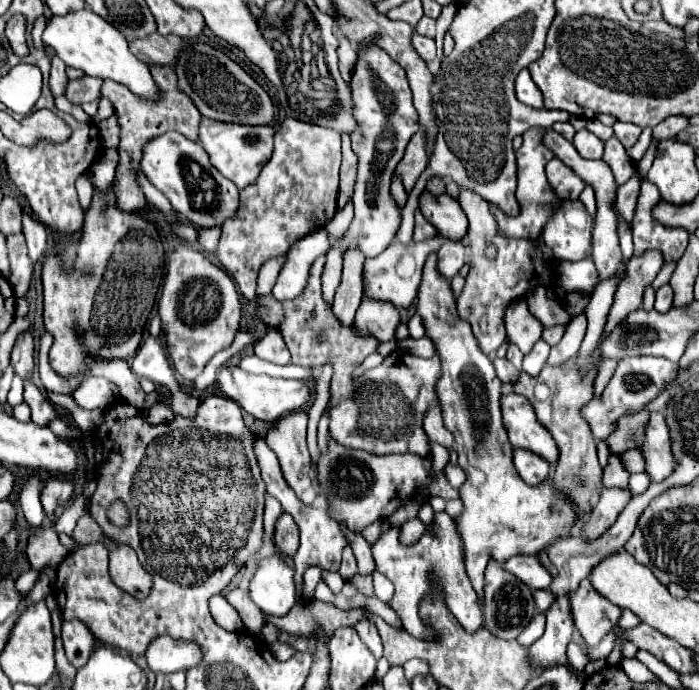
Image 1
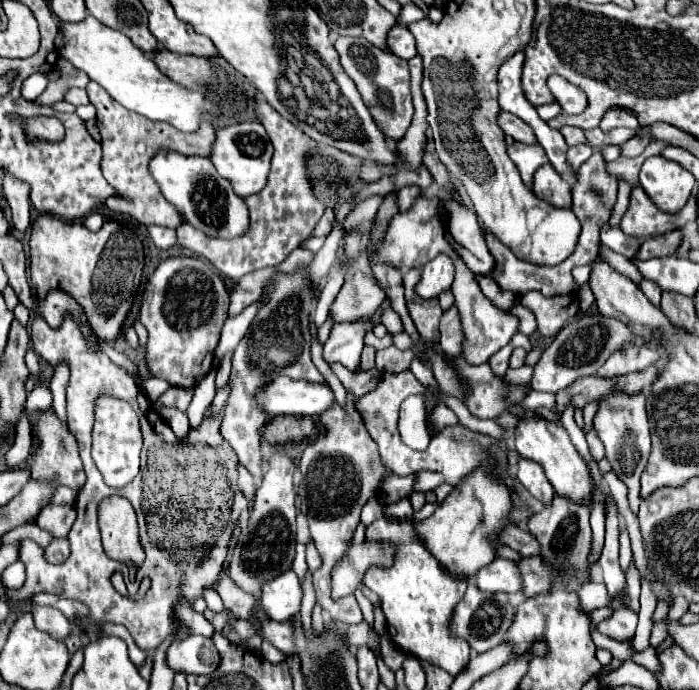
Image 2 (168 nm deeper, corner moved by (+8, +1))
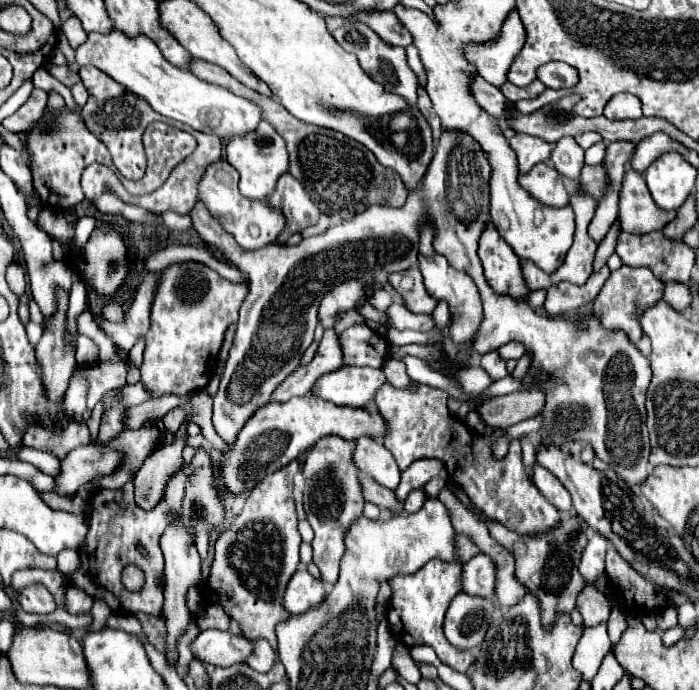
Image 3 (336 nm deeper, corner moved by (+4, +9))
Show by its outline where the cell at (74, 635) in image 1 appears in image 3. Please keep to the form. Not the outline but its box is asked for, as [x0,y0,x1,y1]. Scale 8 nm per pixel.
[18,584,56,614]

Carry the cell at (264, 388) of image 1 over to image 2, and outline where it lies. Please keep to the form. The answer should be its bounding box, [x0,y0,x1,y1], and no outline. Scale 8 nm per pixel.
[256,376,334,416]

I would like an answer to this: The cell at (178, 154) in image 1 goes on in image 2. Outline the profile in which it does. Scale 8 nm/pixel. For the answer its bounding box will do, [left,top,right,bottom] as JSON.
[150,150,248,238]

